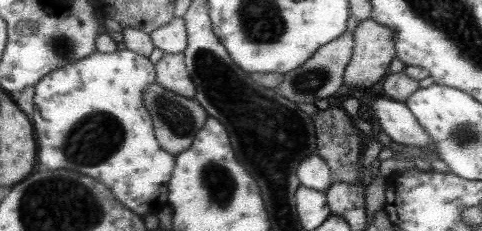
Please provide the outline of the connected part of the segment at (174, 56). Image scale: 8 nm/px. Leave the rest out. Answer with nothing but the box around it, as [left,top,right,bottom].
[154,52,195,99]

